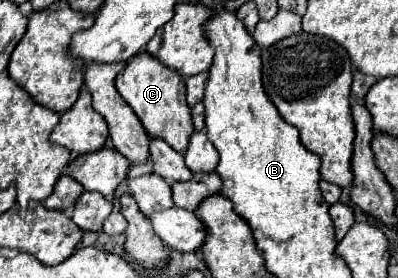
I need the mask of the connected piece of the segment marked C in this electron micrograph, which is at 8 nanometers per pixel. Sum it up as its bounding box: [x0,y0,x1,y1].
[116,52,194,154]

